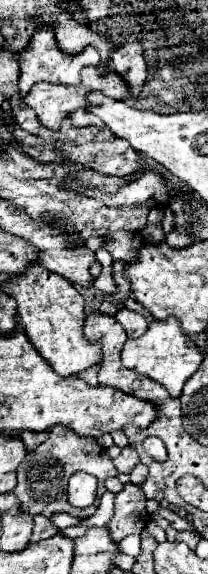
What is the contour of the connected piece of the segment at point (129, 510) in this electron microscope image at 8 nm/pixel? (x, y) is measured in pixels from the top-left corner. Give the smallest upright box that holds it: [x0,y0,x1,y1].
[108,483,148,543]

